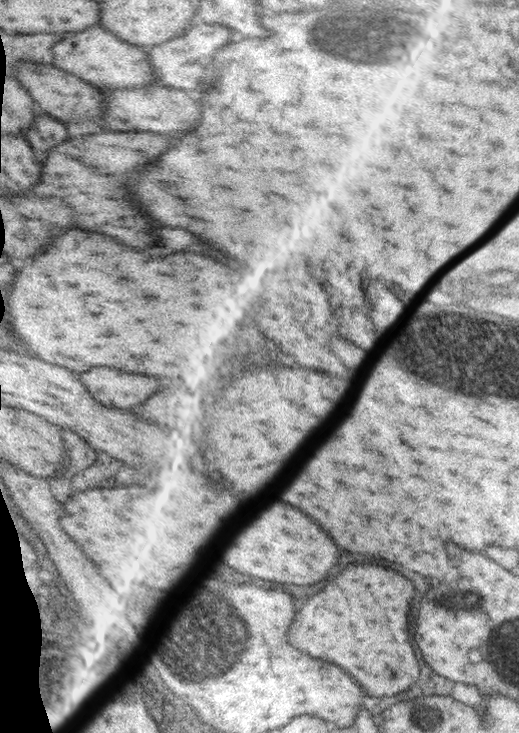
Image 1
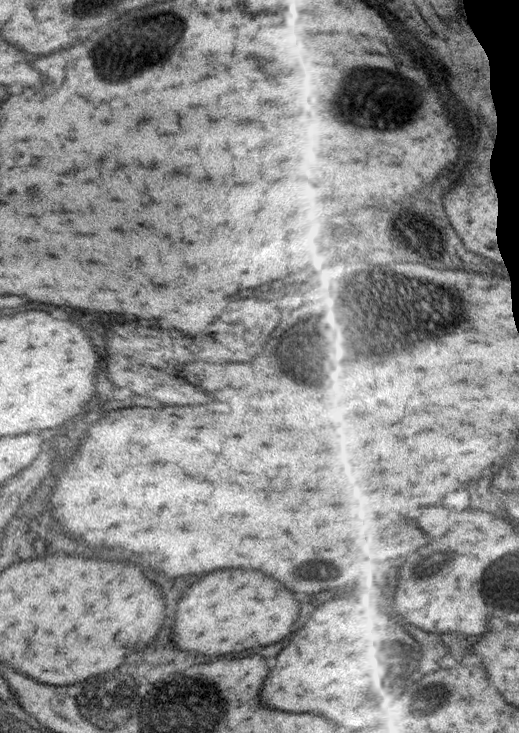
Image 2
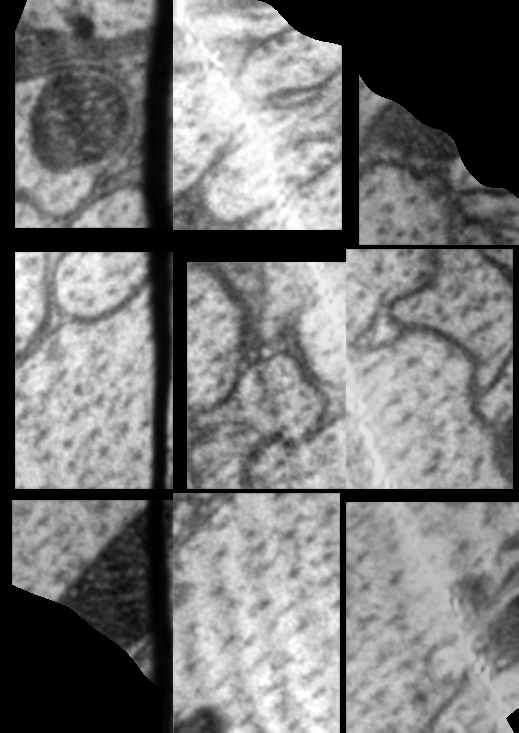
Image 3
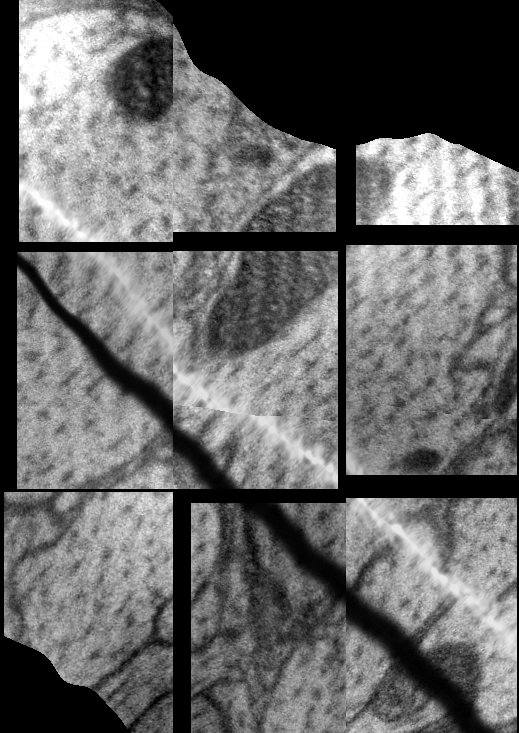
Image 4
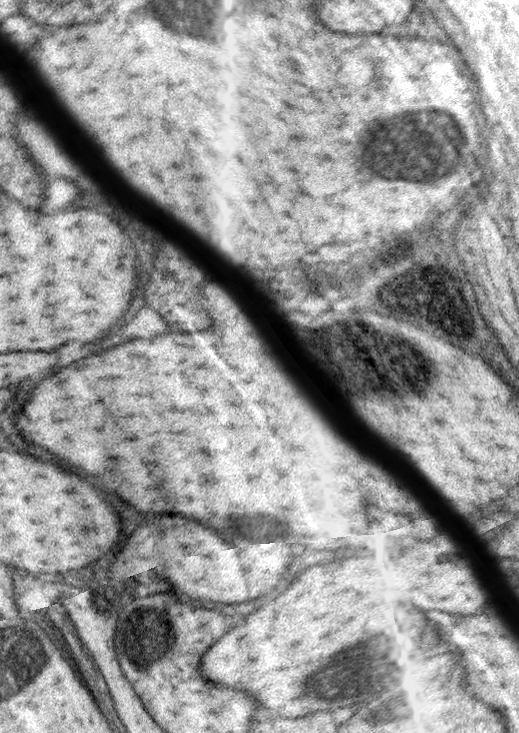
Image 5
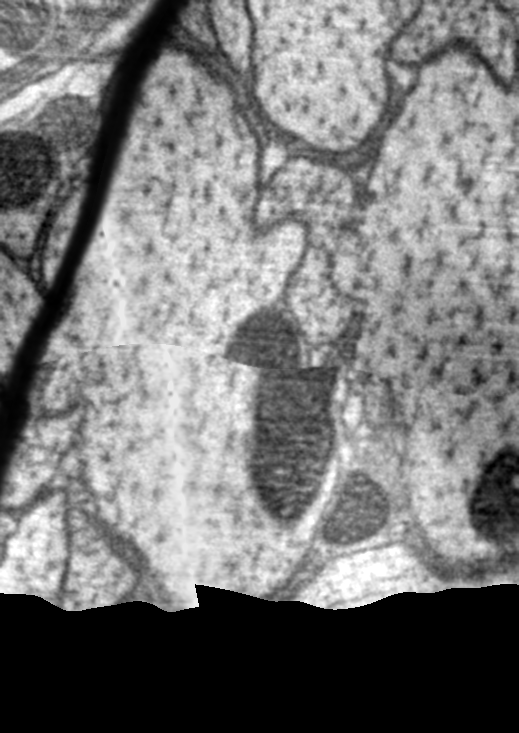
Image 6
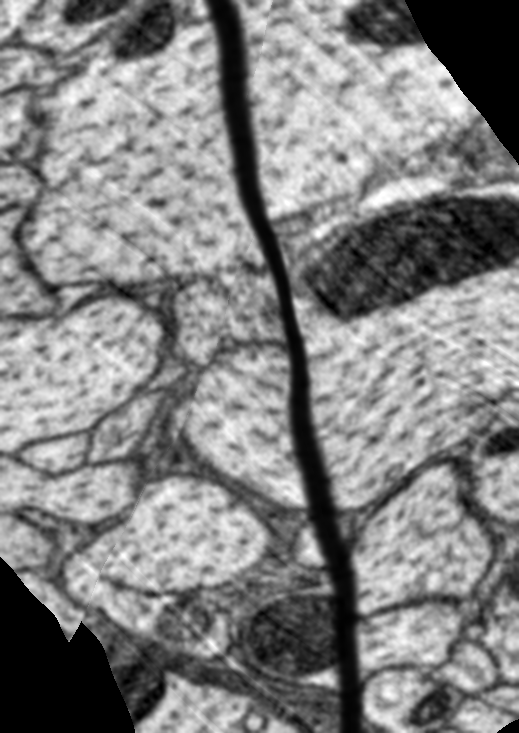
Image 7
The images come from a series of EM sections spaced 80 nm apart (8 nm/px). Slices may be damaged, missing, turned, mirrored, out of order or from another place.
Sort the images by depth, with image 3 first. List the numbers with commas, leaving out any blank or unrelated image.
3, 7, 1, 4, 2, 6, 5

